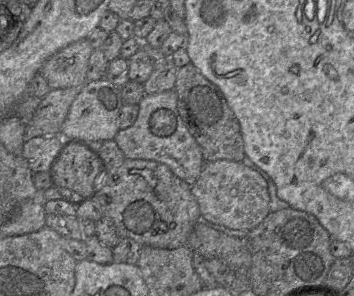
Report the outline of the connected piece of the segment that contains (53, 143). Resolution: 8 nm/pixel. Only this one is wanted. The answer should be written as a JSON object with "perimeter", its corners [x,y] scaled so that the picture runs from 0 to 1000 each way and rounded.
{"perimeter":[[[169,456],[82,466],[65,483],[62,530],[93,584],[141,581],[181,493],[181,466]]]}

